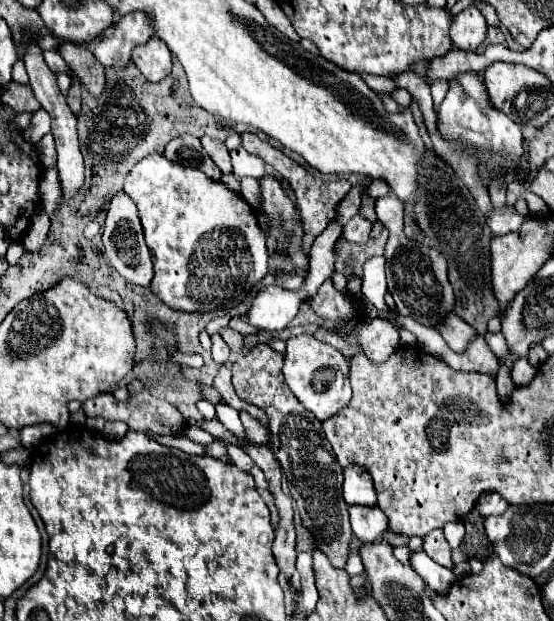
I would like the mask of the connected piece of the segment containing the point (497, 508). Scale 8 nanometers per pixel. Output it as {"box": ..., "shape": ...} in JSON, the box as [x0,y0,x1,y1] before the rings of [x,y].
{"box":[475,493,509,517],"shape":[[[484,493],[476,503],[475,507],[483,517],[500,515],[509,507],[508,501],[504,501],[498,493]]]}

